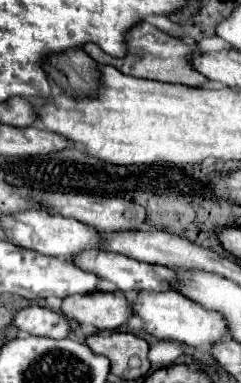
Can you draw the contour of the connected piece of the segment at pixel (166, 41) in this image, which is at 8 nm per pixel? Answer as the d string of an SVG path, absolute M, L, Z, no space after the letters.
M141 22L137 24L129 34L127 34L127 48L129 48L129 54L125 58L113 58L109 54L105 54L99 46L95 44L85 44L83 50L93 58L97 60L101 66L105 64L111 64L115 66L117 70L121 70L123 74L129 74L129 76L135 76L135 78L149 78L149 80L159 80L159 82L179 82L179 84L187 84L187 86L203 86L207 84L209 80L199 74L193 64L191 64L191 56L195 56L199 52L197 44L185 44L181 42L179 38L173 38L165 32L161 32L159 28L147 24L147 22Z

